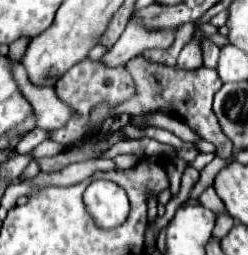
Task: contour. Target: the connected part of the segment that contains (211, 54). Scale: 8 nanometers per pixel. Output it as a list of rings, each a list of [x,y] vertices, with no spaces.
[[[202,38],[200,46],[202,46],[202,54],[204,54],[204,66],[208,66],[208,68],[216,68],[220,48],[218,48],[218,46],[214,46],[208,38]]]

